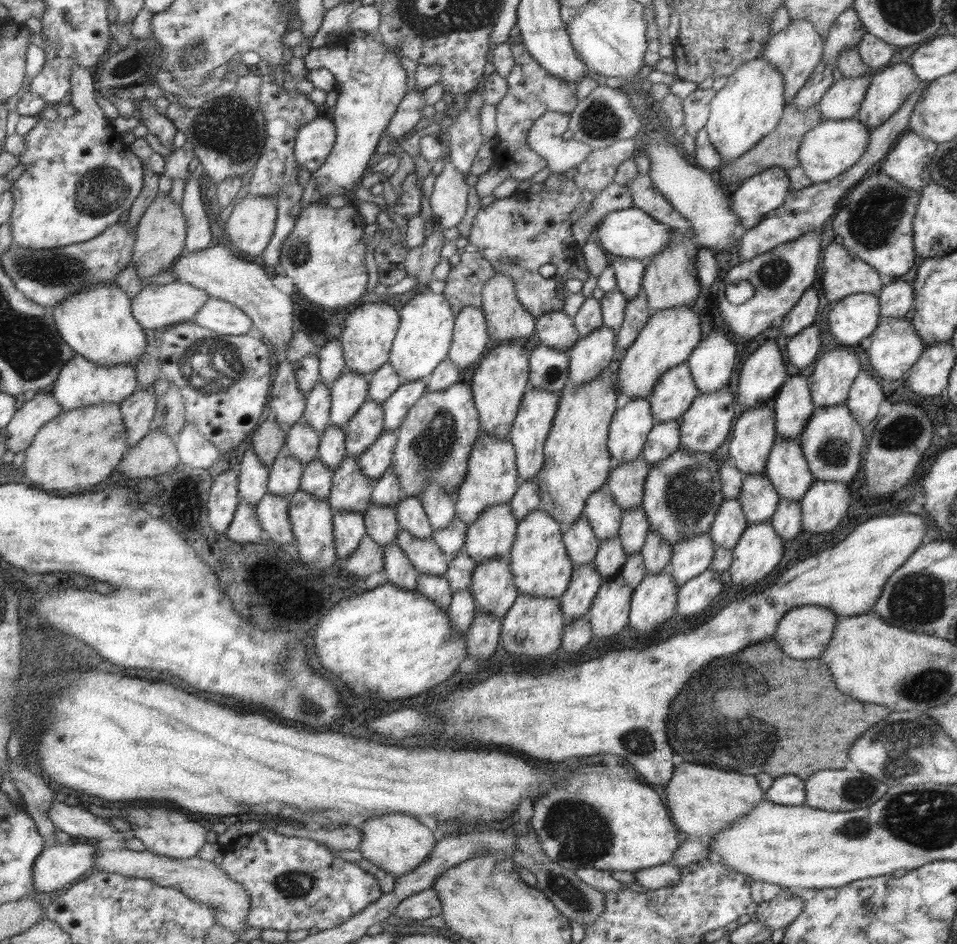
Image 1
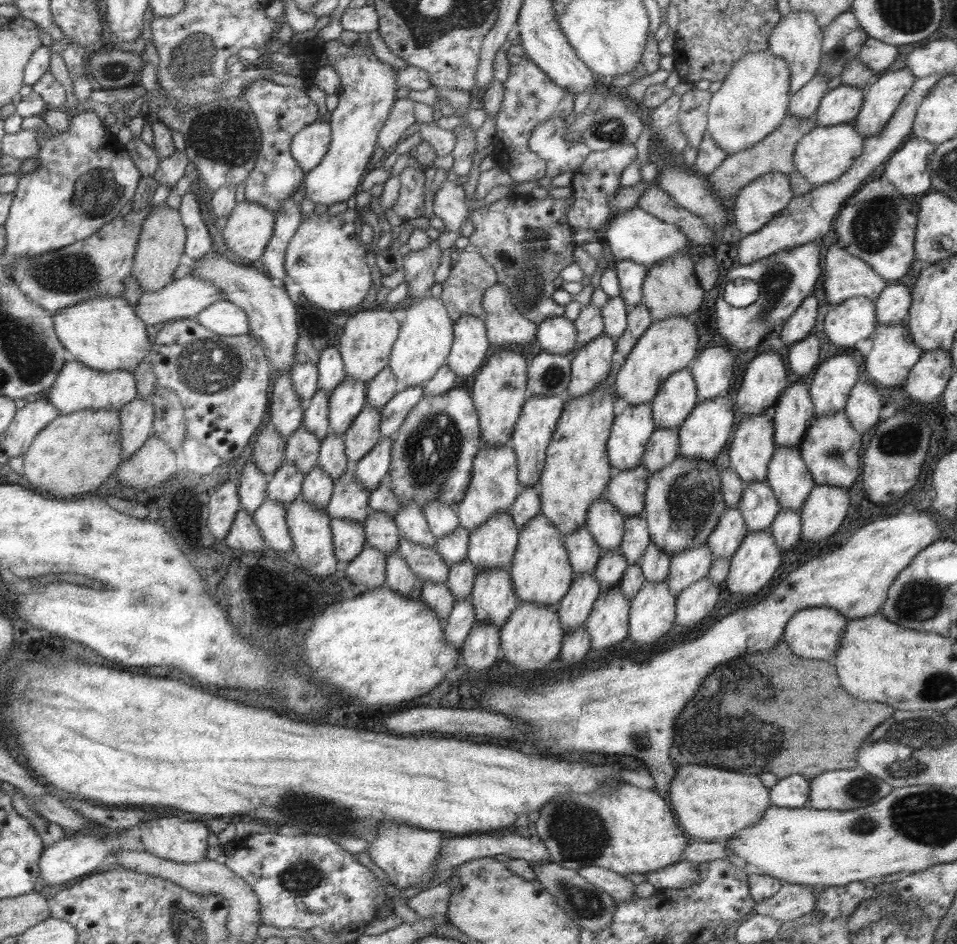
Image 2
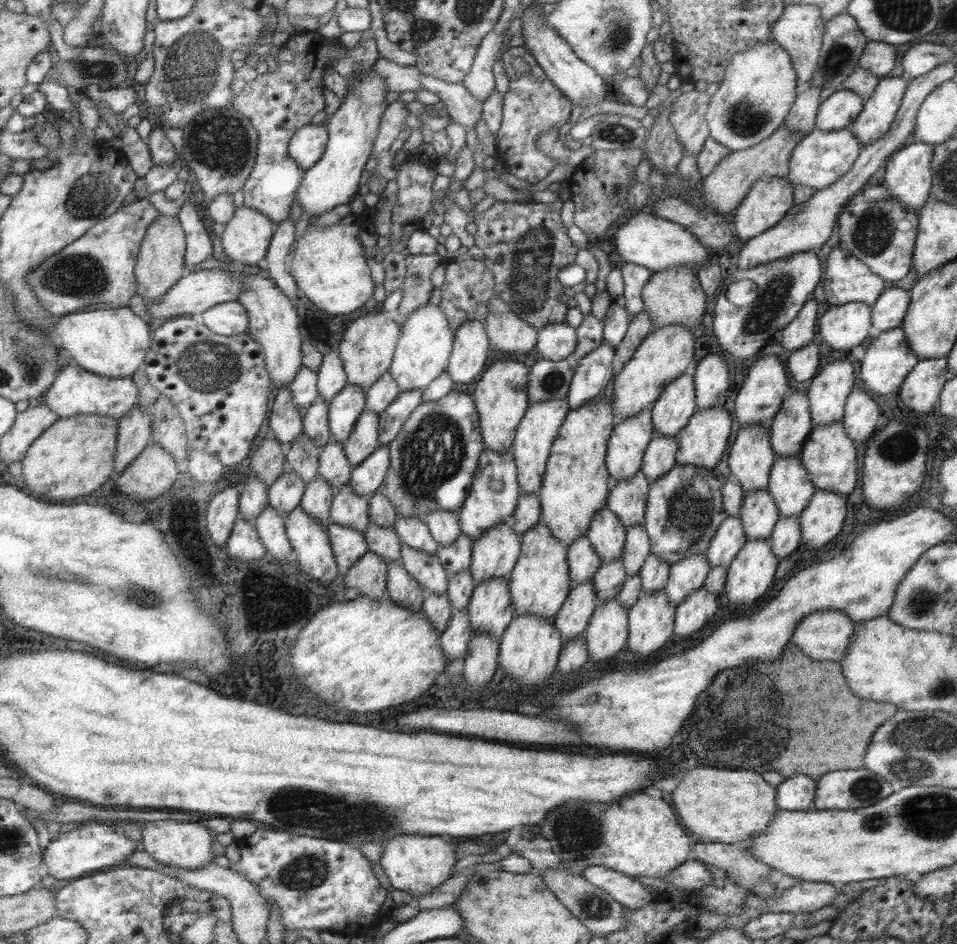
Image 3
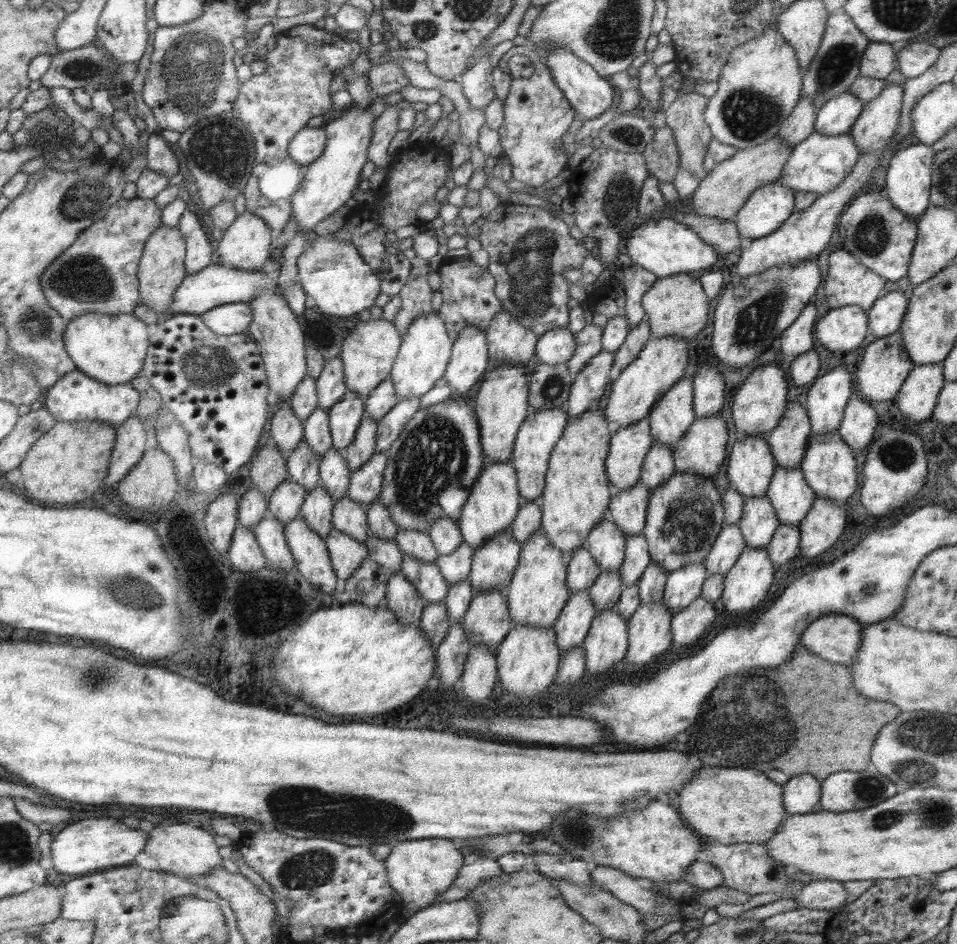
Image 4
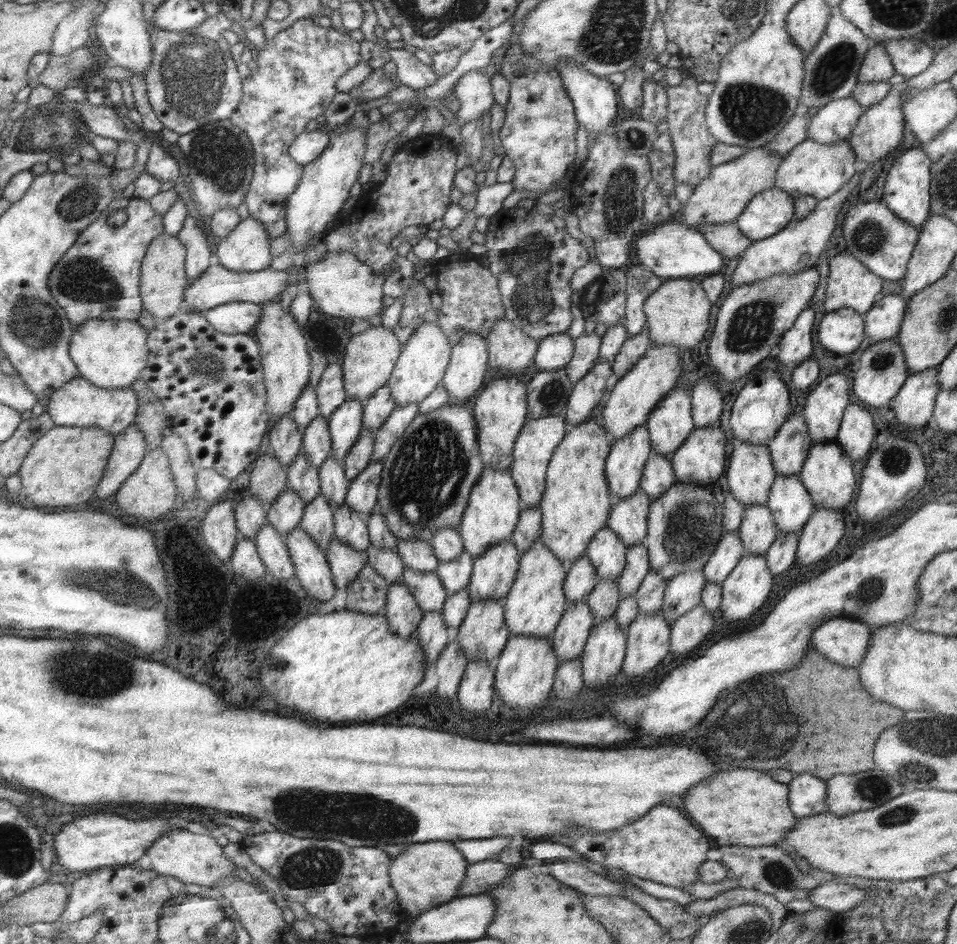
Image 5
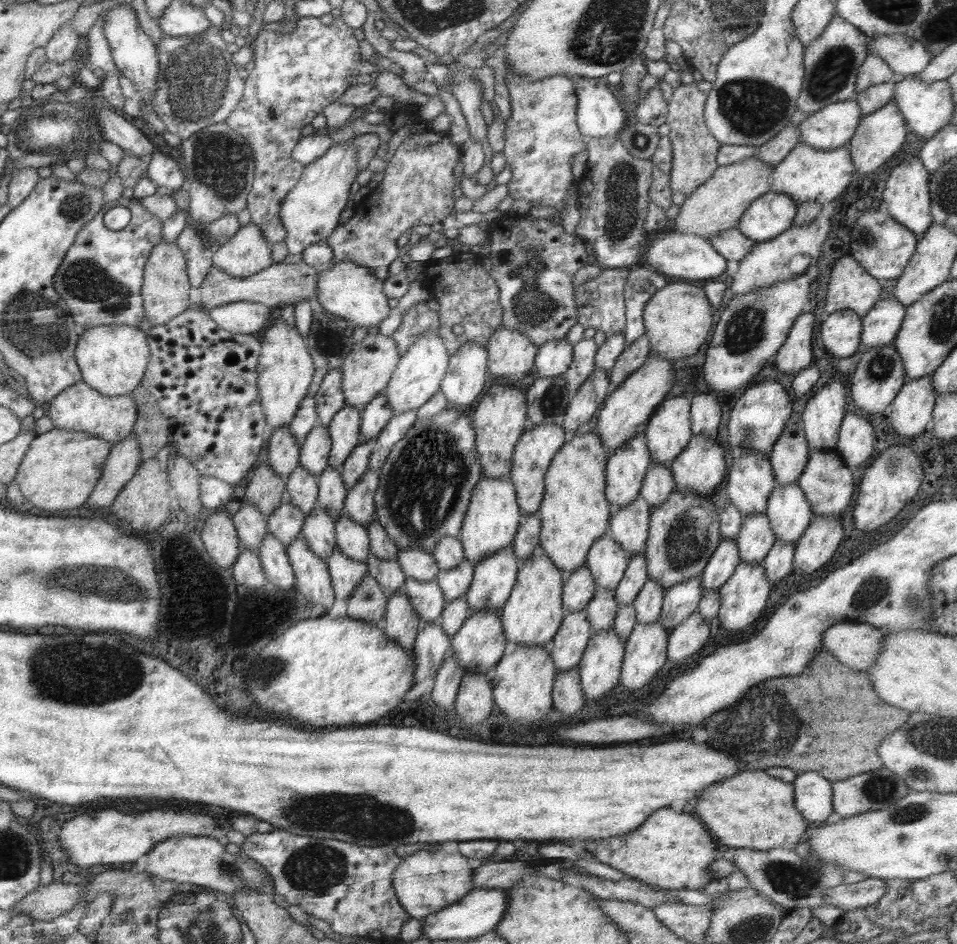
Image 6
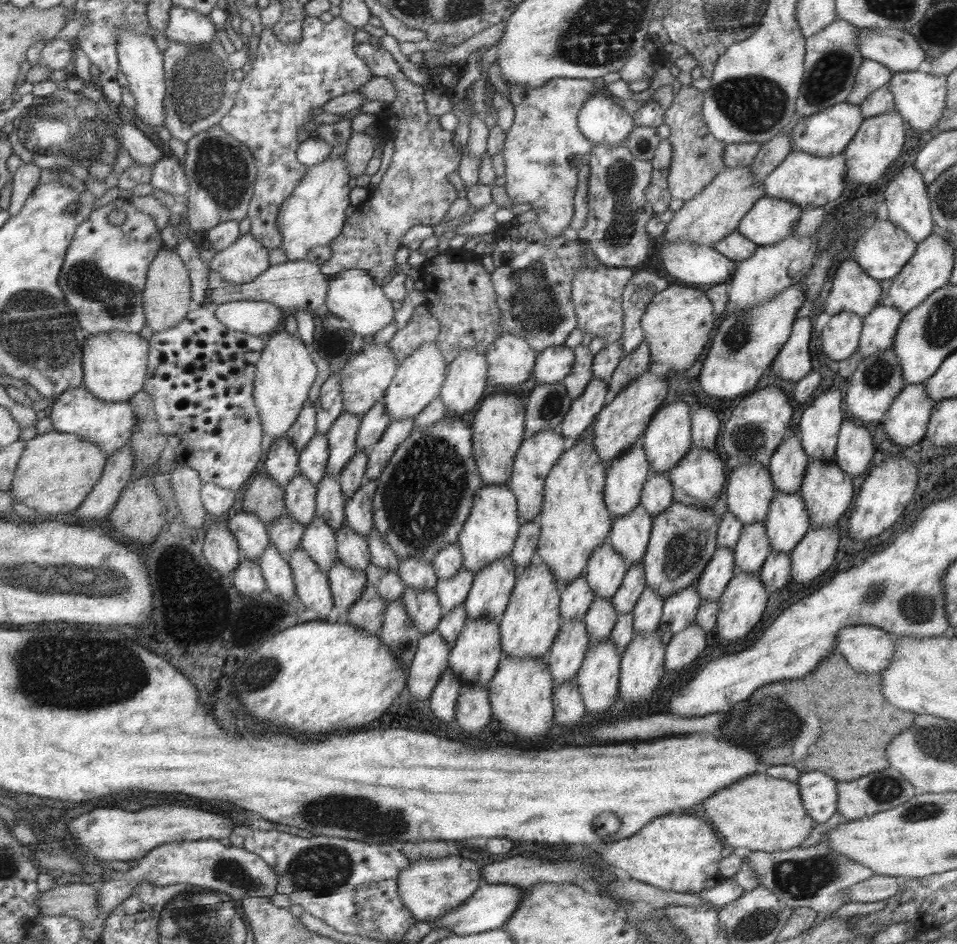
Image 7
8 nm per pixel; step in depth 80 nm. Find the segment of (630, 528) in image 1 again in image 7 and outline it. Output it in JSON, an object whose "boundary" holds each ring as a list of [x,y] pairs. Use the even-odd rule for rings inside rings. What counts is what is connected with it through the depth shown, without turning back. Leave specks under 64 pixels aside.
{"boundary":[[[641,563],[628,566],[619,588],[610,598],[619,615],[629,612],[646,587],[644,569]]]}

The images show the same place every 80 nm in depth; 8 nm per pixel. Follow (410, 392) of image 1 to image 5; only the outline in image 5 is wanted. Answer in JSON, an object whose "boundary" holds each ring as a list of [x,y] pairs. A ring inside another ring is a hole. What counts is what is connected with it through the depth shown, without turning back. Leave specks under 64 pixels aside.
{"boundary":[[[409,403],[405,406],[397,405],[389,416],[383,421],[383,424],[376,428],[372,437],[374,445],[372,448],[371,461],[381,461],[389,452],[391,445],[396,438],[407,428],[407,425],[418,413],[418,405]]]}

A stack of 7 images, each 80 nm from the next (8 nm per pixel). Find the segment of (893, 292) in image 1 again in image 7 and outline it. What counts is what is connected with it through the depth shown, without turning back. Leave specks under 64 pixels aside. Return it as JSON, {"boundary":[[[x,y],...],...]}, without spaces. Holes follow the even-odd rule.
{"boundary":[[[889,303],[878,304],[875,308],[872,308],[871,312],[863,318],[862,329],[858,340],[858,350],[861,356],[866,357],[882,350],[891,349],[901,319],[902,314]]]}

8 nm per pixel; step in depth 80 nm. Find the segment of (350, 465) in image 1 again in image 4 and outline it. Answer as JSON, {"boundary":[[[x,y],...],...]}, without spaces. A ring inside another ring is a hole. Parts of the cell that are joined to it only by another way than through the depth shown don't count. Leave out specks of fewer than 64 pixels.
{"boundary":[[[346,495],[341,496],[332,507],[332,528],[363,543],[369,532],[366,508],[349,500]]]}

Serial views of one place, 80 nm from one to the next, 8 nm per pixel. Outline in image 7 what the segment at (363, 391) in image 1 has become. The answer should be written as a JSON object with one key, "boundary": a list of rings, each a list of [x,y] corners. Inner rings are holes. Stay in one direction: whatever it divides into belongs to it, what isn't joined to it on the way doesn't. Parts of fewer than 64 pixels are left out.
{"boundary":[[[347,411],[338,414],[337,418],[331,423],[326,432],[328,440],[326,473],[328,475],[337,477],[358,449],[356,436],[359,423],[359,417]]]}

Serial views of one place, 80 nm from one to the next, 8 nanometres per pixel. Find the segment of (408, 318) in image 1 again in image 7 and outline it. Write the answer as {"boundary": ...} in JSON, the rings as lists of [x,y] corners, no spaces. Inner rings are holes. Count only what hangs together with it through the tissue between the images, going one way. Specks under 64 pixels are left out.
{"boundary":[[[435,341],[423,342],[419,348],[411,351],[397,366],[395,374],[383,393],[385,410],[391,420],[413,417],[423,410],[440,393],[447,364]]]}

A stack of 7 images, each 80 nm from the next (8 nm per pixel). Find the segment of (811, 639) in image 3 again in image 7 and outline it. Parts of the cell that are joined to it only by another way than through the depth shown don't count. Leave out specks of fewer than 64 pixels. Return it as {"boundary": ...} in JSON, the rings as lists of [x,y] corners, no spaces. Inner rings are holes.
{"boundary":[[[845,626],[837,630],[834,650],[860,673],[879,673],[890,661],[897,636],[875,626]]]}

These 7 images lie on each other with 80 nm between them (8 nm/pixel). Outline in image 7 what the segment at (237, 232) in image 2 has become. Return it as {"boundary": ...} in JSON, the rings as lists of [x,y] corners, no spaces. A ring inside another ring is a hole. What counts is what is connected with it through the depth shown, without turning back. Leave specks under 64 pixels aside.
{"boundary":[[[251,233],[239,235],[227,248],[217,251],[208,268],[217,271],[226,283],[251,282],[268,266],[267,249]]]}

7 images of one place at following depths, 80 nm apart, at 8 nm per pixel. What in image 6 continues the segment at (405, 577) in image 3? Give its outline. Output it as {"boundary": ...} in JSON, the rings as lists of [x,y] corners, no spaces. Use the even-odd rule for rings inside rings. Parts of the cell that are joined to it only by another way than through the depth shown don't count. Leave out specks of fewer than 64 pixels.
{"boundary":[[[401,590],[388,595],[380,625],[386,638],[395,641],[403,650],[413,651],[413,642],[422,629],[423,621]]]}

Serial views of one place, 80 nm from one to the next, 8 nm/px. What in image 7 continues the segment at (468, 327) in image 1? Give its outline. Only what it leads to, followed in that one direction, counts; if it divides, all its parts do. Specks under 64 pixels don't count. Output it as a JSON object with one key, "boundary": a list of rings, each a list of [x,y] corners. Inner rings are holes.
{"boundary":[[[473,349],[462,350],[451,359],[438,394],[447,414],[461,416],[482,399],[487,365],[485,355]]]}

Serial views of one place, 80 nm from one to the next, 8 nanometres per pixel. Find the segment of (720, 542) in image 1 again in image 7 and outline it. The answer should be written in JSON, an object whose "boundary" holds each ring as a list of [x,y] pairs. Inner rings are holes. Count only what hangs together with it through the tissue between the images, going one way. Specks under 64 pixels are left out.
{"boundary":[[[717,548],[699,578],[694,582],[700,599],[716,601],[727,586],[729,579],[734,575],[734,568],[733,550]]]}

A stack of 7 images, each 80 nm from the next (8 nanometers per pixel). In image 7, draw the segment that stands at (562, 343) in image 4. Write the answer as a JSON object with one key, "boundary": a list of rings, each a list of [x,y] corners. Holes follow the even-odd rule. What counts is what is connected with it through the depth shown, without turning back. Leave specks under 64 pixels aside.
{"boundary":[[[561,344],[547,346],[536,353],[532,376],[537,383],[556,383],[571,370],[574,361],[574,352]]]}

